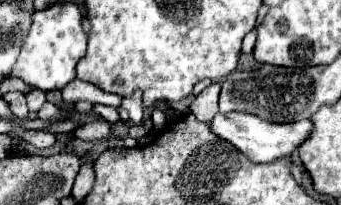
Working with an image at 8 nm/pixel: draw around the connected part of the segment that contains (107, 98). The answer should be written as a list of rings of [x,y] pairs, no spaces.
[[[82,79],[70,81],[62,89],[62,99],[66,103],[76,103],[76,101],[88,101],[93,104],[104,104],[111,107],[118,107],[122,102],[122,97],[111,93],[106,93]]]

